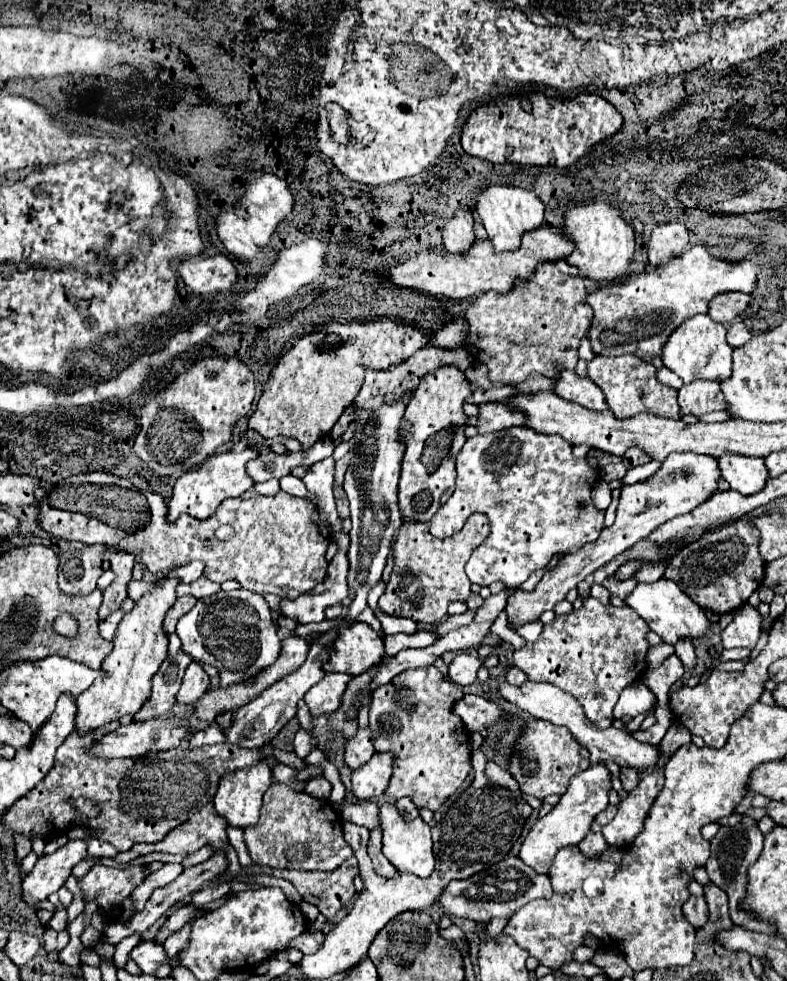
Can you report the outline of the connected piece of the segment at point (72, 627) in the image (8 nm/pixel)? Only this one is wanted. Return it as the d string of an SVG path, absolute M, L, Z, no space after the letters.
M71 613L59 615L53 621L53 629L55 629L55 633L59 633L59 635L63 635L67 639L75 639L75 635L77 635L77 619Z

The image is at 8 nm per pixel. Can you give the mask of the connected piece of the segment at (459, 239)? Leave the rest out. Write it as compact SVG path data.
M457 211L451 221L445 223L443 245L449 255L465 255L475 243L473 217L469 211Z

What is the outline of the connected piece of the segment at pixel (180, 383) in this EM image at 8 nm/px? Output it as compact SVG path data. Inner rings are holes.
M207 357L197 361L191 369L181 373L167 389L161 391L163 405L175 405L173 409L187 409L189 419L195 421L195 435L231 435L233 425L251 413L255 397L255 379L247 365L237 359ZM181 405L181 407L179 407Z

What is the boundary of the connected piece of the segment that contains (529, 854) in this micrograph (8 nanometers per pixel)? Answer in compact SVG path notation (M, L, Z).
M595 763L585 771L571 777L567 791L561 795L559 803L527 833L525 841L521 843L519 857L523 863L533 867L539 873L547 873L555 853L565 845L579 845L579 841L589 833L593 819L607 809L609 805L609 791L611 791L611 771L603 763Z

